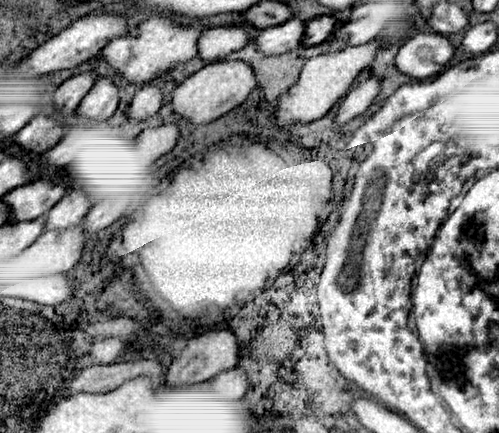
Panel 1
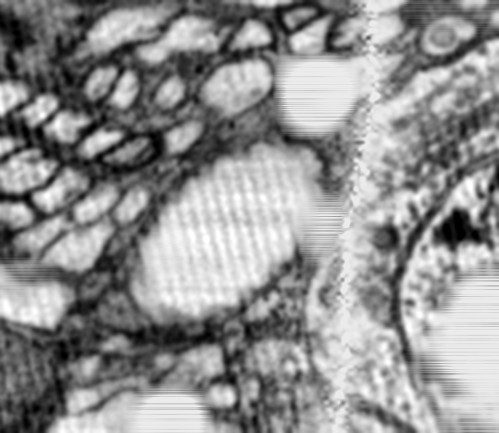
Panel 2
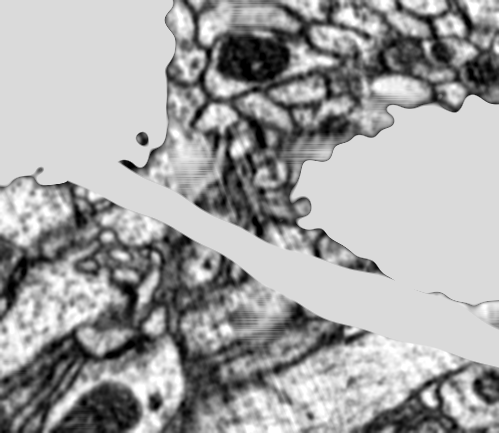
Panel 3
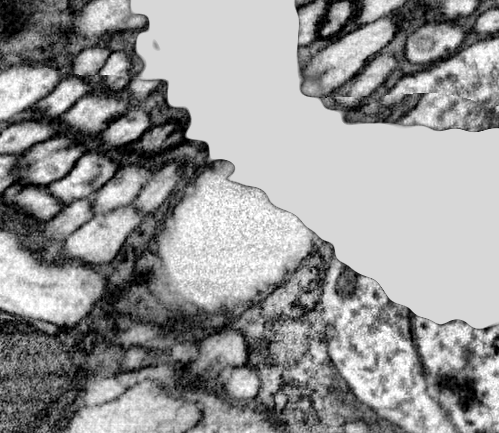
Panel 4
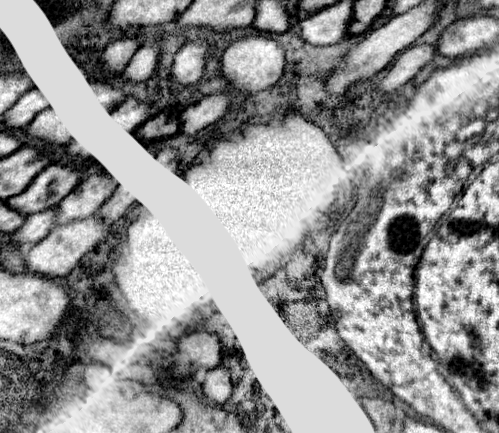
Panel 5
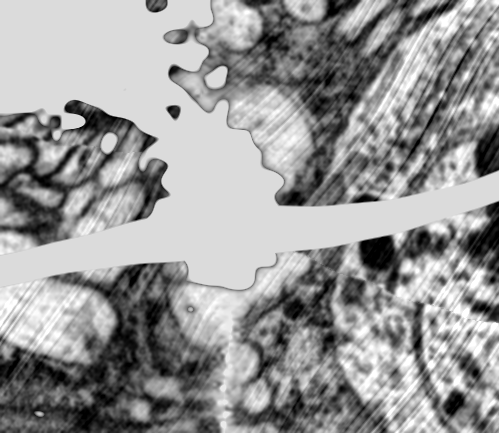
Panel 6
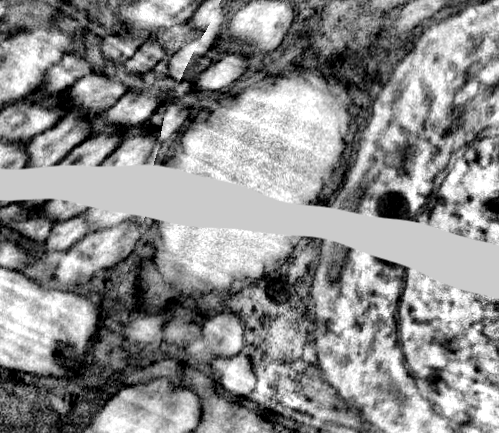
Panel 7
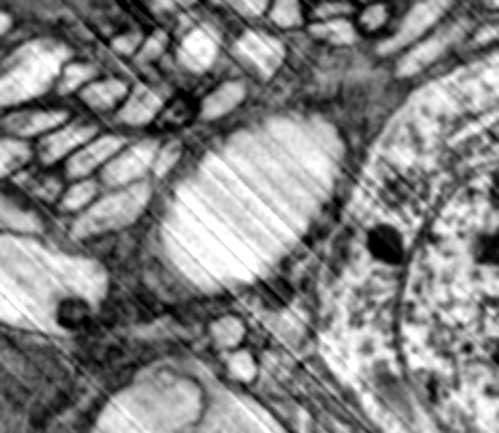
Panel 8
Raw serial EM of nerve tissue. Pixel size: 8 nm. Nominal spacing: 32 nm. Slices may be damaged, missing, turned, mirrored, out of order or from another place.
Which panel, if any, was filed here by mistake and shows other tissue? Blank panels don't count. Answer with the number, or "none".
3

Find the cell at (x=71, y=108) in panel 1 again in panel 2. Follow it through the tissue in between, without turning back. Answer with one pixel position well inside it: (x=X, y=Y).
(x=101, y=80)

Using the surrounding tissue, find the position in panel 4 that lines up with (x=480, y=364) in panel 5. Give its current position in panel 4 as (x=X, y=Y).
(x=472, y=383)

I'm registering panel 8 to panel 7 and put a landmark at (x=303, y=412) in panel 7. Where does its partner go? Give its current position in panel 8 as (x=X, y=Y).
(x=303, y=401)

